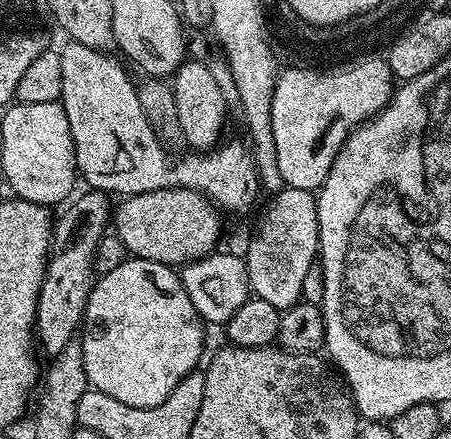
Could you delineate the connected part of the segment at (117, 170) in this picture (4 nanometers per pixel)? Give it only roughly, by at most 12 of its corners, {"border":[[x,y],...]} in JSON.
{"border":[[68,40],[58,50],[75,168],[92,190],[191,189],[224,214],[261,197],[239,141],[174,165],[136,82]]}

